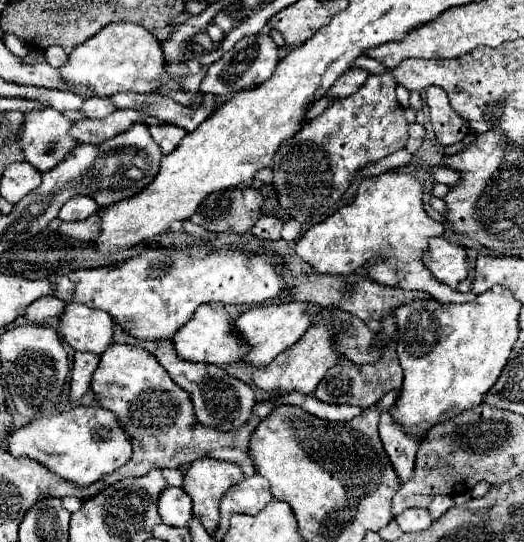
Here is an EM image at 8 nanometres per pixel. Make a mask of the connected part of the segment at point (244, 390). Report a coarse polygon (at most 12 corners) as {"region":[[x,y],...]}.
{"region":[[171,340],[155,358],[191,394],[197,420],[247,422],[253,390],[219,366],[181,360]]}

